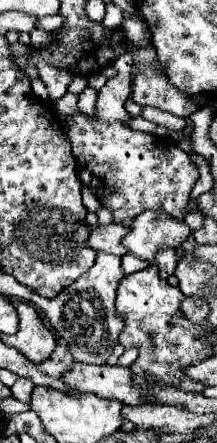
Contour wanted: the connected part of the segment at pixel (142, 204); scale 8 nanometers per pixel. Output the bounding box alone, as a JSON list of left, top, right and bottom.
[69,53,199,225]

